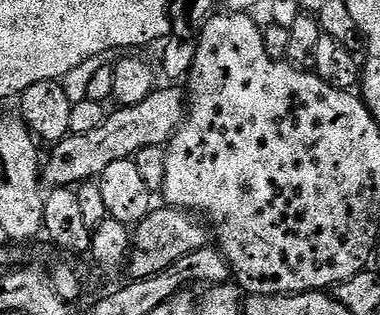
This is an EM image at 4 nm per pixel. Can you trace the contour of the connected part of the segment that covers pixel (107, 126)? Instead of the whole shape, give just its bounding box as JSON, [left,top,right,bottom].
[42,85,186,188]

